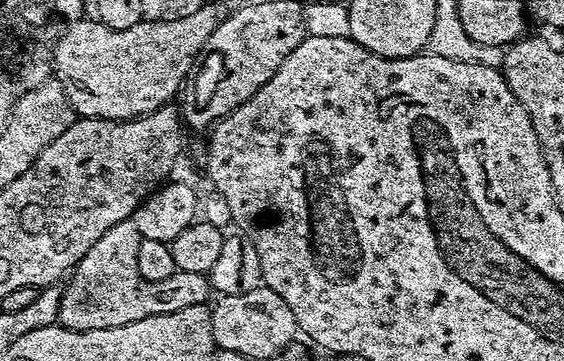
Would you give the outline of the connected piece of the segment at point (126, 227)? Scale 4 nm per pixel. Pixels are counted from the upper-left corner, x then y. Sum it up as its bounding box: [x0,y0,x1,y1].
[58,219,213,333]

